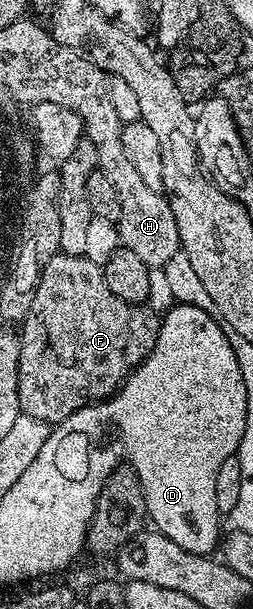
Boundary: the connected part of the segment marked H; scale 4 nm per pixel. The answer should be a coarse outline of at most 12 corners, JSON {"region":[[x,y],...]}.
{"region":[[85,58],[32,98],[82,118],[98,169],[120,196],[118,235],[161,268],[180,249],[165,193],[148,188],[122,147],[107,75]]}

